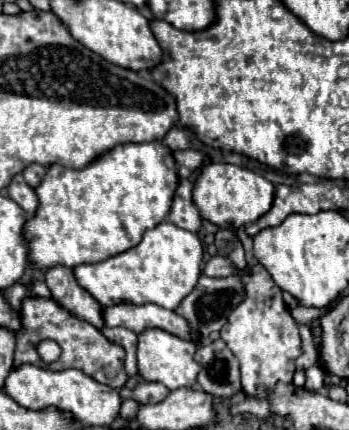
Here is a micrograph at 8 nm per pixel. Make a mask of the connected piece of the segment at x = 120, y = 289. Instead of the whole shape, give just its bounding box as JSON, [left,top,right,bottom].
[74,222,204,310]

